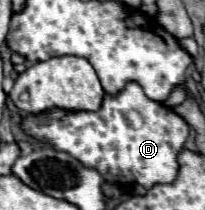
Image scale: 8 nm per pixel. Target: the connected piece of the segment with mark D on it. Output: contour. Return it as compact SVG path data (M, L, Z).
M129 81L117 95L105 93L103 105L97 111L65 111L55 107L25 115L19 125L29 137L45 141L55 151L73 155L85 167L97 169L104 181L139 183L145 189L177 179L177 157L189 137L187 121L165 103L149 99L135 81Z

